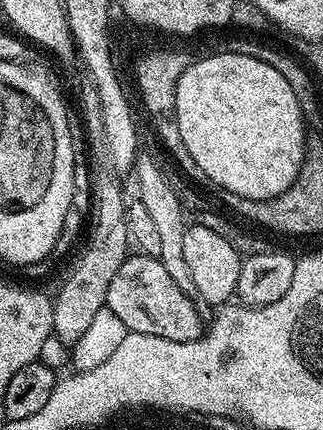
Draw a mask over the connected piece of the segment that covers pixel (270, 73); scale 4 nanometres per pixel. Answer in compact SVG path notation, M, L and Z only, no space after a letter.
M211 54L208 58L196 57L177 80L175 119L181 140L193 156L193 164L205 172L207 182L219 190L228 190L249 200L269 200L281 196L293 180L305 157L305 121L297 96L288 81L272 65L253 56Z

